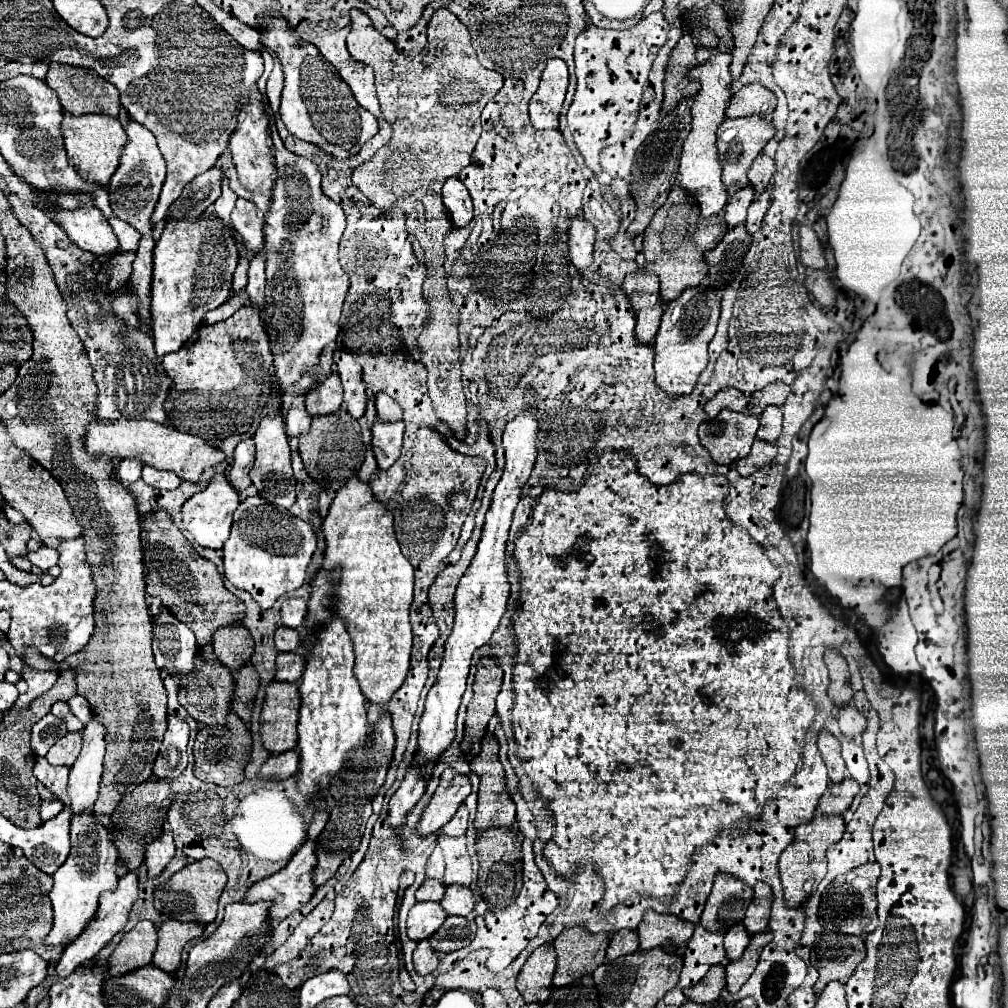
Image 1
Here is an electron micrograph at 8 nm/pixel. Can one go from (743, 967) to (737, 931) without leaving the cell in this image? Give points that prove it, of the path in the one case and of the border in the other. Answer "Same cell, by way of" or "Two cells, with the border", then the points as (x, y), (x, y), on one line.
Two cells, with the border (731, 961), (741, 958), (743, 952), (745, 951), (745, 948), (747, 948), (747, 946), (749, 945), (750, 936)

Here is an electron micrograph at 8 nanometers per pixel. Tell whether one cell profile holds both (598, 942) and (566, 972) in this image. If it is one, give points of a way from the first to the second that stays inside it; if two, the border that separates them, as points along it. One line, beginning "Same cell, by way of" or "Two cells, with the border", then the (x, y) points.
Same cell, by way of (574, 954)

